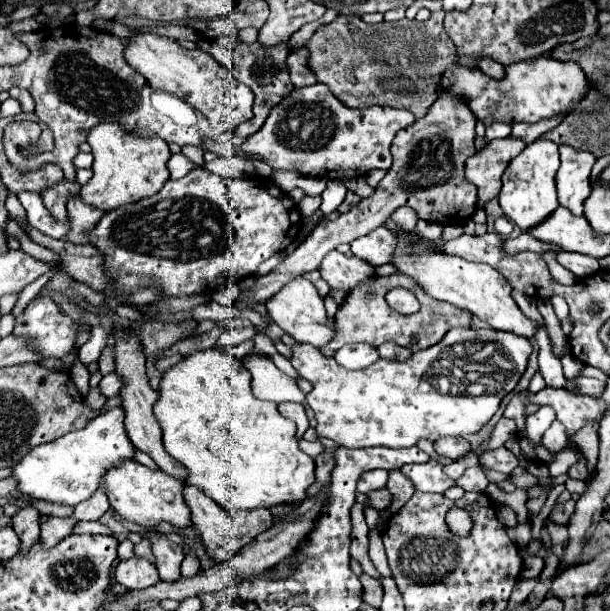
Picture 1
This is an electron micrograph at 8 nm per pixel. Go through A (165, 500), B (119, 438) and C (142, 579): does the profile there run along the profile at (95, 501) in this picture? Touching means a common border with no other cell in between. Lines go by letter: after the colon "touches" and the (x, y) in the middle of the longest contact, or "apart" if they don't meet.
A: touches (107, 496)
B: touches (87, 498)
C: apart

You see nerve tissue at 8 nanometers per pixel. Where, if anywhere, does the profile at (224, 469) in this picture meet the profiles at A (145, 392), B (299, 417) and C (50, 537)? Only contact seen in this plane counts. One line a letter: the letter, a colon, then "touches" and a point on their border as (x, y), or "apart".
A: touches (163, 442)
B: touches (290, 420)
C: apart

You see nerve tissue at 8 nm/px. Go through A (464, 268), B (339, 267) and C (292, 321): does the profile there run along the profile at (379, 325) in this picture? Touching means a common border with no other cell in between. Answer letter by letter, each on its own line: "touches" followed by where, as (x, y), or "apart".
A: touches (433, 296)
B: touches (360, 281)
C: touches (334, 335)

